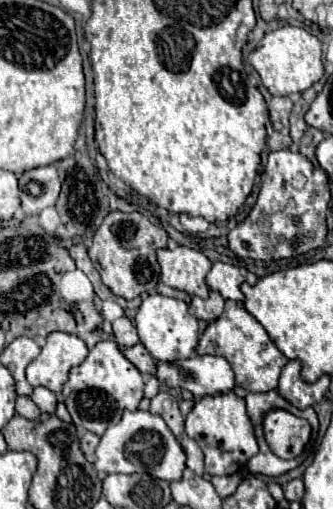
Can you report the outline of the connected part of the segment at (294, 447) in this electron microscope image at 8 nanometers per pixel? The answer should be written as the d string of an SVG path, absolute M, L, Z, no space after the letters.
M272 409L264 415L266 443L274 455L294 459L302 453L310 439L310 423L284 409Z

